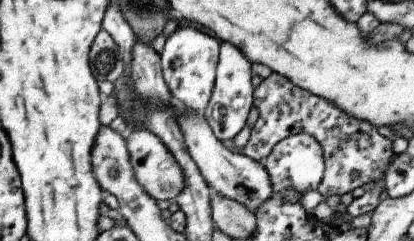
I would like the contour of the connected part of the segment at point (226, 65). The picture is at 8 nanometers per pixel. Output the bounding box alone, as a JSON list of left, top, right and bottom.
[204,42,253,141]

